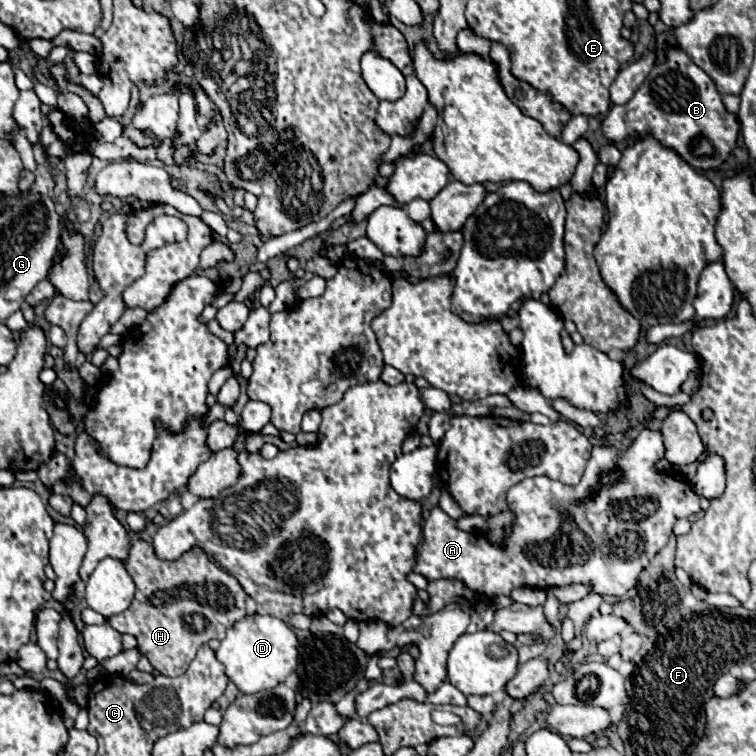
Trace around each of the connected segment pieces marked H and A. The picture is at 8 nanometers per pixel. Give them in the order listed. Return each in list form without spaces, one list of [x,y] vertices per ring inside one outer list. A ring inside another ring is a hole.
[[[136,540],[124,560],[136,584],[132,604],[108,622],[122,634],[134,634],[138,650],[164,676],[188,670],[198,648],[208,640],[222,640],[228,626],[246,616],[246,592],[224,568],[216,566],[200,548],[190,548],[178,560],[160,560],[148,540]]]
[[[644,428],[634,444],[626,452],[622,452],[622,456],[610,444],[594,446],[586,472],[576,486],[568,486],[546,476],[524,478],[522,482],[514,484],[506,496],[510,512],[514,514],[514,522],[504,546],[488,542],[482,532],[458,530],[454,526],[454,520],[444,510],[434,508],[424,522],[424,542],[414,572],[426,576],[430,582],[438,578],[462,580],[484,600],[496,594],[508,596],[514,588],[520,586],[550,588],[566,584],[592,586],[600,596],[624,596],[630,588],[636,586],[638,574],[656,556],[656,552],[666,546],[674,522],[678,518],[688,518],[690,514],[702,512],[700,496],[692,490],[692,486],[686,486],[686,482],[674,478],[668,472],[656,470],[656,460],[660,458],[664,458],[662,434],[658,430]],[[616,464],[622,468],[624,476],[618,478],[614,484],[600,486],[600,478],[606,472],[612,472]]]

